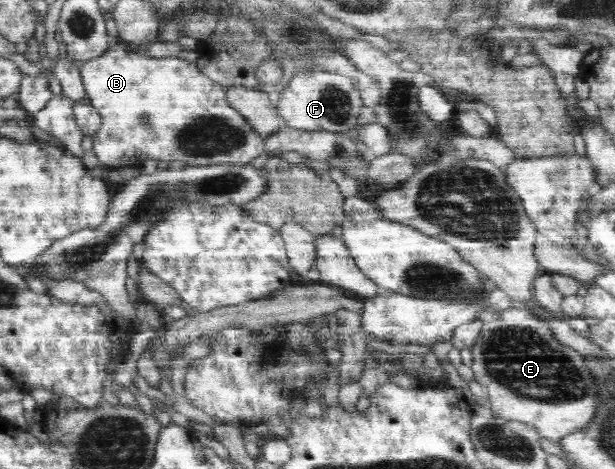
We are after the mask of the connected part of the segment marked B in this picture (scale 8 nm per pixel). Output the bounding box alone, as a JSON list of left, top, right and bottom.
[80,42,266,170]

